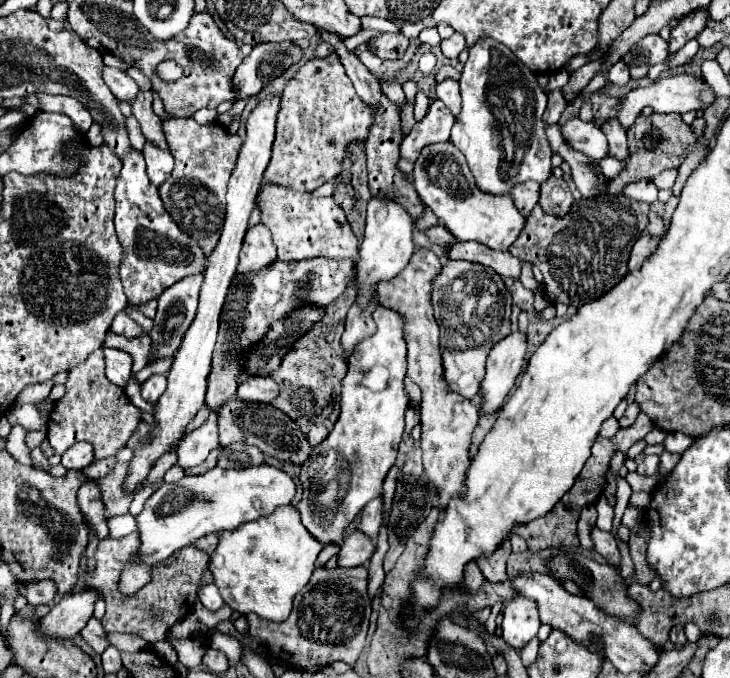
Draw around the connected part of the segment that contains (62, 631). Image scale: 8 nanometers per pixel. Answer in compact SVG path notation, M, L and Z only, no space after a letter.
M86 588L82 592L66 594L52 610L40 620L38 632L52 638L74 638L94 614L94 604L100 590Z

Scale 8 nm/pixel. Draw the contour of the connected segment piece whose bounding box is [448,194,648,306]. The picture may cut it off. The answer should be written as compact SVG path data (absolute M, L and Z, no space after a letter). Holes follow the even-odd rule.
M608 194L596 198L582 198L574 204L568 216L548 216L540 206L526 218L524 232L512 244L510 252L496 252L476 242L460 242L448 250L448 258L460 258L466 262L480 262L492 268L502 278L518 278L522 262L532 262L544 276L544 292L550 302L564 302L568 306L580 306L588 300L600 298L614 288L628 274L628 256L648 224L646 212L640 214L618 202L610 202ZM516 258L520 260L516 260Z

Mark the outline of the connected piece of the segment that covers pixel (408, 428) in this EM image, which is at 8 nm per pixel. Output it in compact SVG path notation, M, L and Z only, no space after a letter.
M410 405L405 412L405 428L404 433L407 436L411 435L413 427L420 422L418 412L414 406Z

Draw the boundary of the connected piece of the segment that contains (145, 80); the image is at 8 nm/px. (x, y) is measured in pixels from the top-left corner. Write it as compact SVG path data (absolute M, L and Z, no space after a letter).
M132 66L132 68L128 68L126 72L128 72L128 76L130 76L138 86L140 86L140 90L150 90L150 78L148 78L148 76L144 76L138 68L134 68L134 66Z

